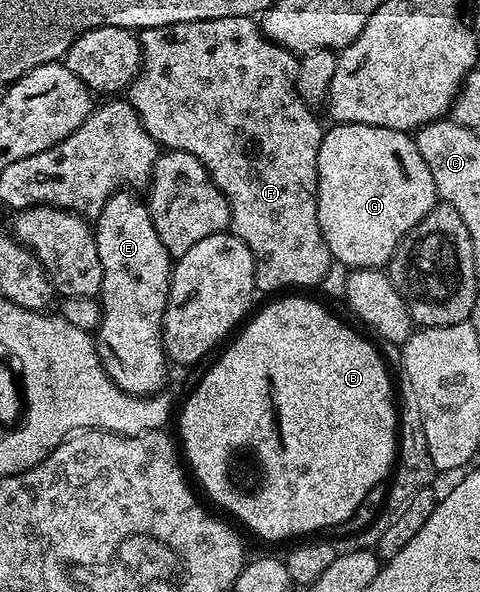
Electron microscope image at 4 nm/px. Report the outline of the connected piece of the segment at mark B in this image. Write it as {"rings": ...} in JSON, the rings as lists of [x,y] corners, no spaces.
{"rings":[[[292,296],[277,297],[280,298],[277,302],[262,307],[256,315],[253,313],[243,323],[239,333],[219,351],[220,359],[201,376],[196,391],[185,400],[184,407],[181,410],[179,407],[178,410],[182,454],[186,462],[188,457],[187,465],[190,470],[192,465],[192,470],[200,481],[199,489],[204,489],[225,510],[225,515],[233,514],[246,529],[253,530],[258,537],[265,538],[268,542],[280,542],[295,534],[312,536],[315,535],[312,534],[315,530],[328,532],[334,524],[342,524],[342,520],[350,517],[354,508],[366,500],[366,492],[381,485],[385,481],[383,478],[387,479],[393,473],[398,453],[398,409],[392,403],[392,378],[388,375],[388,366],[384,363],[383,356],[358,331],[351,330],[342,319],[335,318],[322,303],[315,302],[312,298],[288,297]]]}

